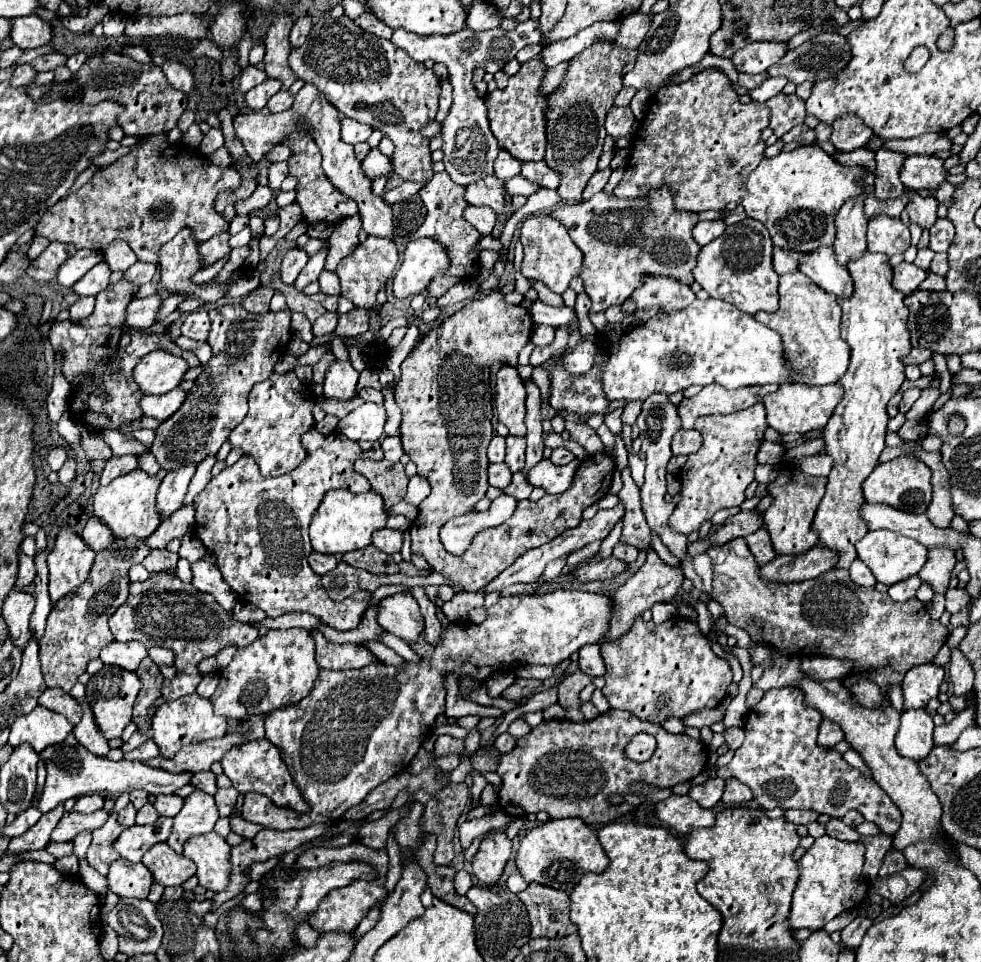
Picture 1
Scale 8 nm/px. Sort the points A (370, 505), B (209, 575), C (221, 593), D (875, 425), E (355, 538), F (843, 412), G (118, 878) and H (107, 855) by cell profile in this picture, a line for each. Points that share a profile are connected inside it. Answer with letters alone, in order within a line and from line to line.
A E
B C
D F
G
H

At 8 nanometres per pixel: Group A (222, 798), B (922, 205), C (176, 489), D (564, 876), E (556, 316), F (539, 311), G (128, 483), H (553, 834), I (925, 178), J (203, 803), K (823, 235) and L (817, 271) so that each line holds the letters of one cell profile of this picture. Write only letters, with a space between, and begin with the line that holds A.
A
B
C
D H
E F
G
I
J
K
L

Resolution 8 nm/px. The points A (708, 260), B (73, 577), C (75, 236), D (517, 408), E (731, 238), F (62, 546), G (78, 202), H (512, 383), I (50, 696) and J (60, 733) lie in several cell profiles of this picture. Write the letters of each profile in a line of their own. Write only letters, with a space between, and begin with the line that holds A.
A E
B F
C G
D H
I
J

